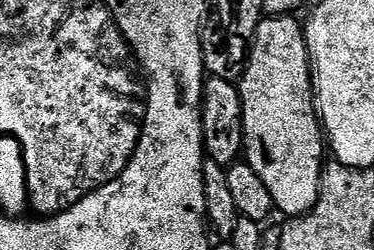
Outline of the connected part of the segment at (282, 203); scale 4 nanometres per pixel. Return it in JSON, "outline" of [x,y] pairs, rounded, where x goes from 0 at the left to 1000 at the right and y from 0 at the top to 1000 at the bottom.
{"outline":[[[714,64],[682,132],[682,172],[650,308],[639,316],[639,380],[650,420],[650,616],[655,640],[698,704],[730,816],[770,876],[824,856],[853,796],[853,712],[869,660],[869,540],[842,448],[842,364],[832,356],[832,228],[821,216],[821,140],[789,64]]]}

